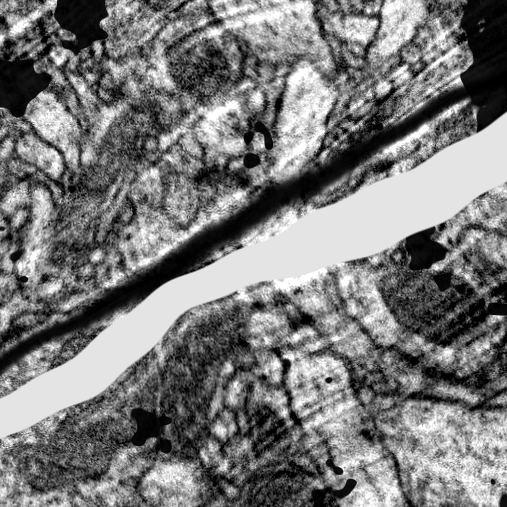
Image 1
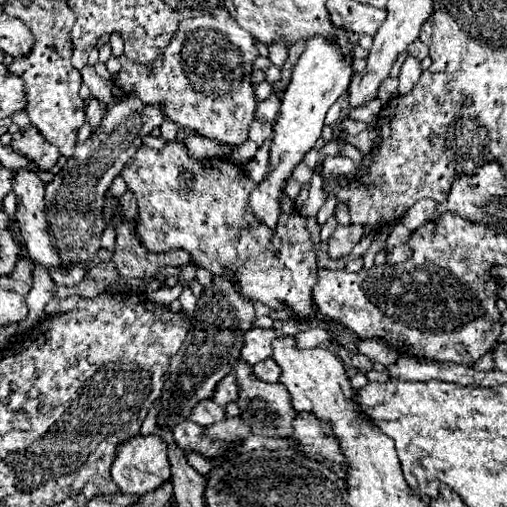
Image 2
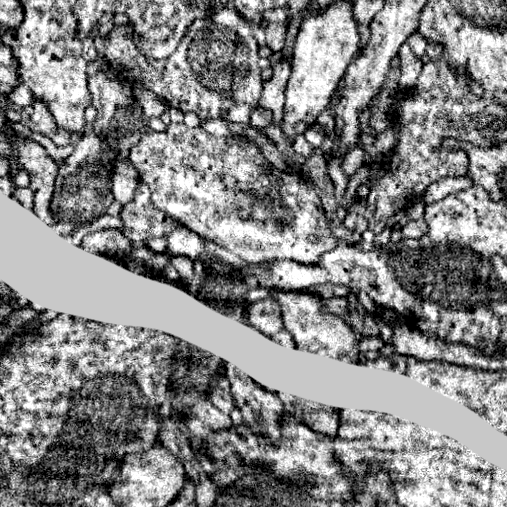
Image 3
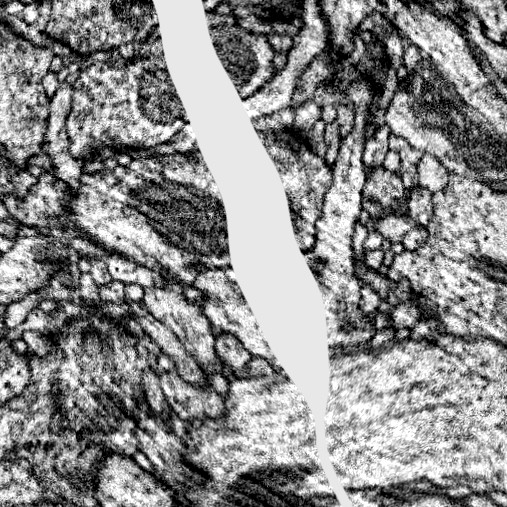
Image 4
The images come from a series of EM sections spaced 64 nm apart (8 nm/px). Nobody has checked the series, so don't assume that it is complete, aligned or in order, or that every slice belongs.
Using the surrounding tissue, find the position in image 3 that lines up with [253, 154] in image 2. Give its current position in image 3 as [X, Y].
[259, 134]

